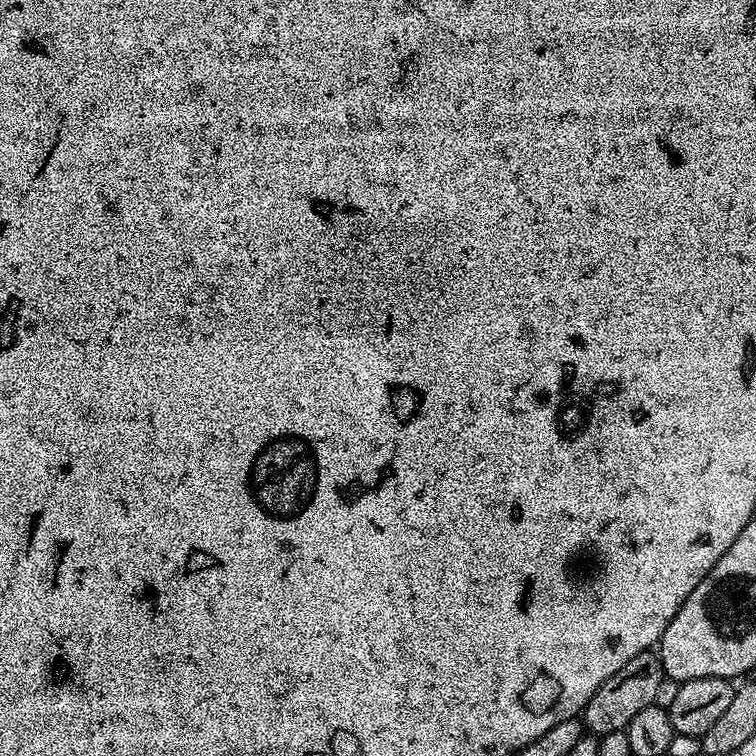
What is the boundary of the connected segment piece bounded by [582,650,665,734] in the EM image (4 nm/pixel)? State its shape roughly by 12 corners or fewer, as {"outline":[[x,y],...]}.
{"outline":[[655,651],[630,658],[598,686],[582,720],[592,734],[625,731],[657,703]]}

